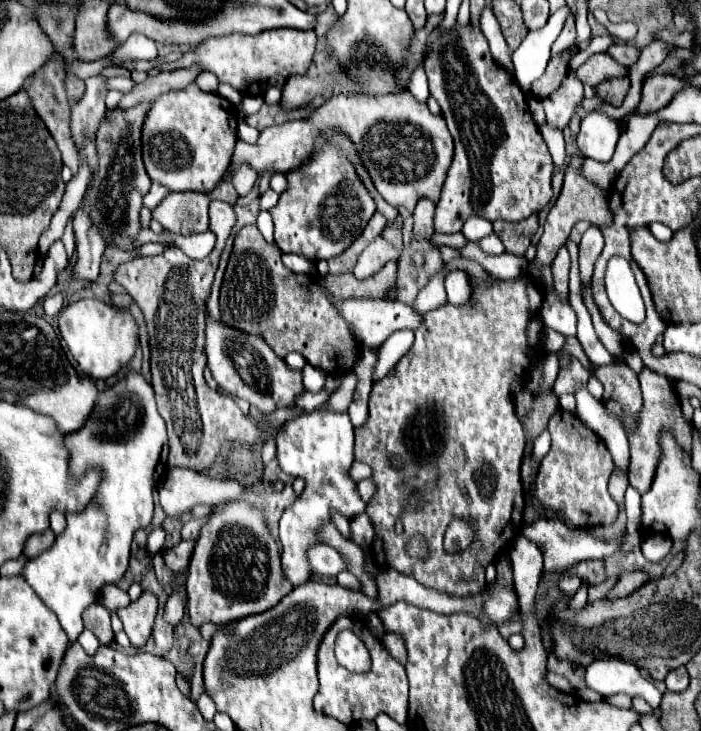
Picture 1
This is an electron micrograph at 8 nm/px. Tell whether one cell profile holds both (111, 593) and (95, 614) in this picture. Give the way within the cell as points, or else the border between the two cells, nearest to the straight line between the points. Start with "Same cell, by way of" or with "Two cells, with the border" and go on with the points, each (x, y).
Two cells, with the border (97, 600), (102, 604), (102, 606), (105, 606), (111, 612), (112, 630), (114, 632), (114, 635)

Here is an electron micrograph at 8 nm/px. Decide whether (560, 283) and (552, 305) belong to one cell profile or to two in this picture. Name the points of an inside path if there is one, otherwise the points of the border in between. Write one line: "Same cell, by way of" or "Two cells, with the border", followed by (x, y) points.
Two cells, with the border (553, 289), (561, 298), (568, 299)

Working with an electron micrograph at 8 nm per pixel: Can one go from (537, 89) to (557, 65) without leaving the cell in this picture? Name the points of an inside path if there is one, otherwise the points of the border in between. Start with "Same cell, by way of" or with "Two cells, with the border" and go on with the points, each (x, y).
Same cell, by way of (551, 77)

